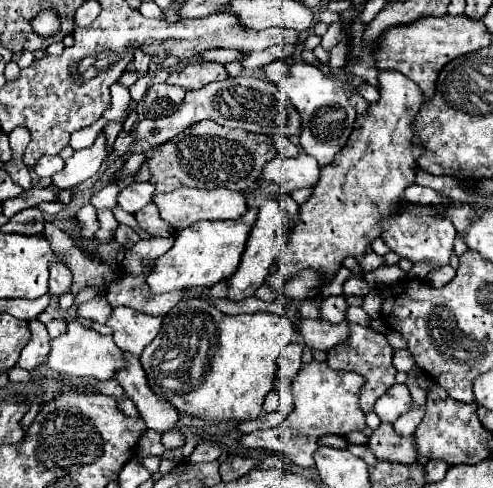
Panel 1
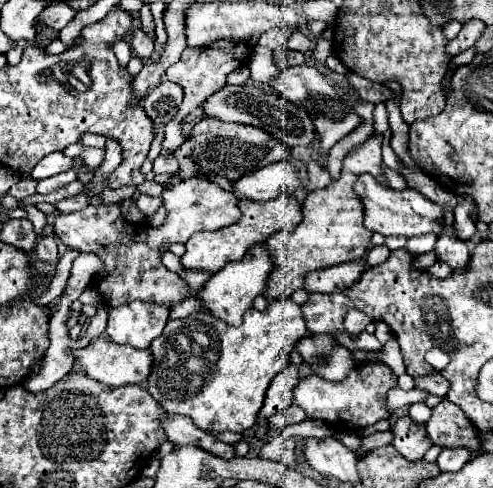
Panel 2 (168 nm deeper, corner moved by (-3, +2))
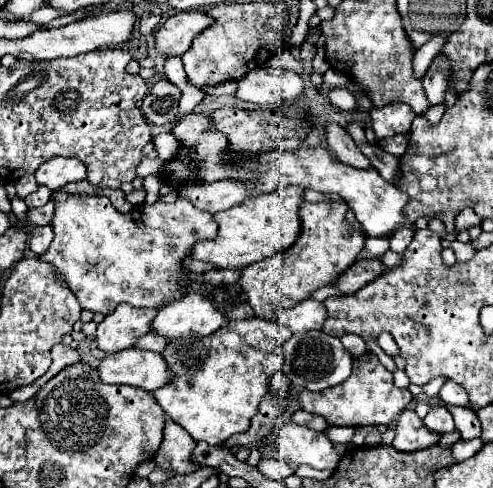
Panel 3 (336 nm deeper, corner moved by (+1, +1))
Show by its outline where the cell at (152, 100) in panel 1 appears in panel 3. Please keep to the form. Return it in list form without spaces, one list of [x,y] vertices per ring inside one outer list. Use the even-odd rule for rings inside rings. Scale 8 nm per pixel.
[[[158,80],[142,100],[142,114],[156,126],[174,124],[178,118],[178,100],[180,90],[170,80]]]

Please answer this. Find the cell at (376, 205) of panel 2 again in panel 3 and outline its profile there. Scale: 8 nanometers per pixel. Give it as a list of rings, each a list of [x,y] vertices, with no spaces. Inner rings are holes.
[[[190,112],[182,116],[170,130],[180,142],[178,156],[170,160],[162,172],[160,180],[170,184],[186,184],[186,182],[204,182],[212,184],[218,180],[240,180],[250,184],[250,190],[256,194],[266,194],[276,190],[278,186],[298,184],[302,188],[312,188],[324,194],[338,194],[346,200],[346,204],[354,210],[356,220],[370,236],[384,236],[390,230],[396,230],[404,224],[404,206],[408,202],[408,194],[398,190],[394,184],[386,182],[374,168],[354,168],[342,164],[334,158],[328,148],[298,148],[298,150],[268,150],[256,156],[240,156],[228,150],[228,140],[222,132],[218,132],[208,114]]]

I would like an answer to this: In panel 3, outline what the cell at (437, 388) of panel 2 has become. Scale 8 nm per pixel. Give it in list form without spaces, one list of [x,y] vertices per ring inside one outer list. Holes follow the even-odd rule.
[[[448,380],[448,382],[442,386],[440,398],[442,398],[446,404],[452,404],[452,406],[464,406],[464,408],[470,406],[470,400],[468,400],[466,390],[464,390],[460,384],[452,382],[452,380]]]

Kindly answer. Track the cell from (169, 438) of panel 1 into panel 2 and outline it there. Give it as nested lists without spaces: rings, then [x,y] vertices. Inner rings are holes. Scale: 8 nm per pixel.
[[[290,297],[274,301],[266,311],[248,309],[240,327],[216,319],[210,311],[196,311],[184,319],[168,319],[162,337],[156,337],[150,345],[154,361],[146,379],[146,389],[162,409],[168,413],[188,415],[194,425],[204,431],[242,433],[256,423],[272,377],[284,369],[292,347],[306,335],[306,331],[302,311]]]

